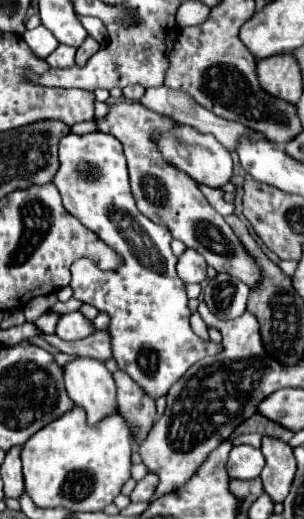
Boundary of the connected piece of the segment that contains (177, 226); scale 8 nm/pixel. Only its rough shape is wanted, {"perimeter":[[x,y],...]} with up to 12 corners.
{"perimeter":[[111,105],[99,131],[127,157],[137,209],[217,273],[261,269],[197,181],[161,157],[169,117]]}

